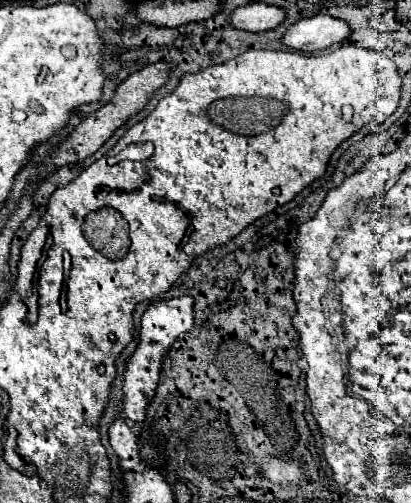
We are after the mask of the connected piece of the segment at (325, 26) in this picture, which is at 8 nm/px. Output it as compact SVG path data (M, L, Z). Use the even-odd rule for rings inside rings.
M312 16L294 22L282 36L282 44L292 50L314 52L342 42L348 36L350 28L344 20L336 20L332 16Z

